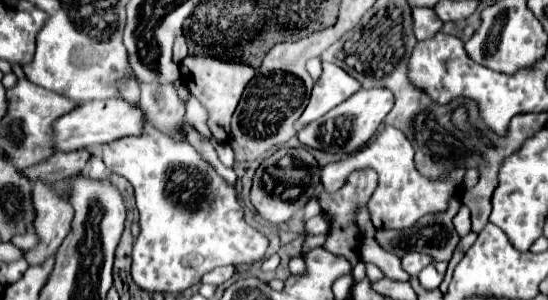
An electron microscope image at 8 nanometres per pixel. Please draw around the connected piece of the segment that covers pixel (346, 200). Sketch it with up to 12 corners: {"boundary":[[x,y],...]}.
{"boundary":[[357,170],[333,196],[321,192],[321,208],[333,222],[325,248],[359,262],[353,210],[367,204],[373,170]]}

